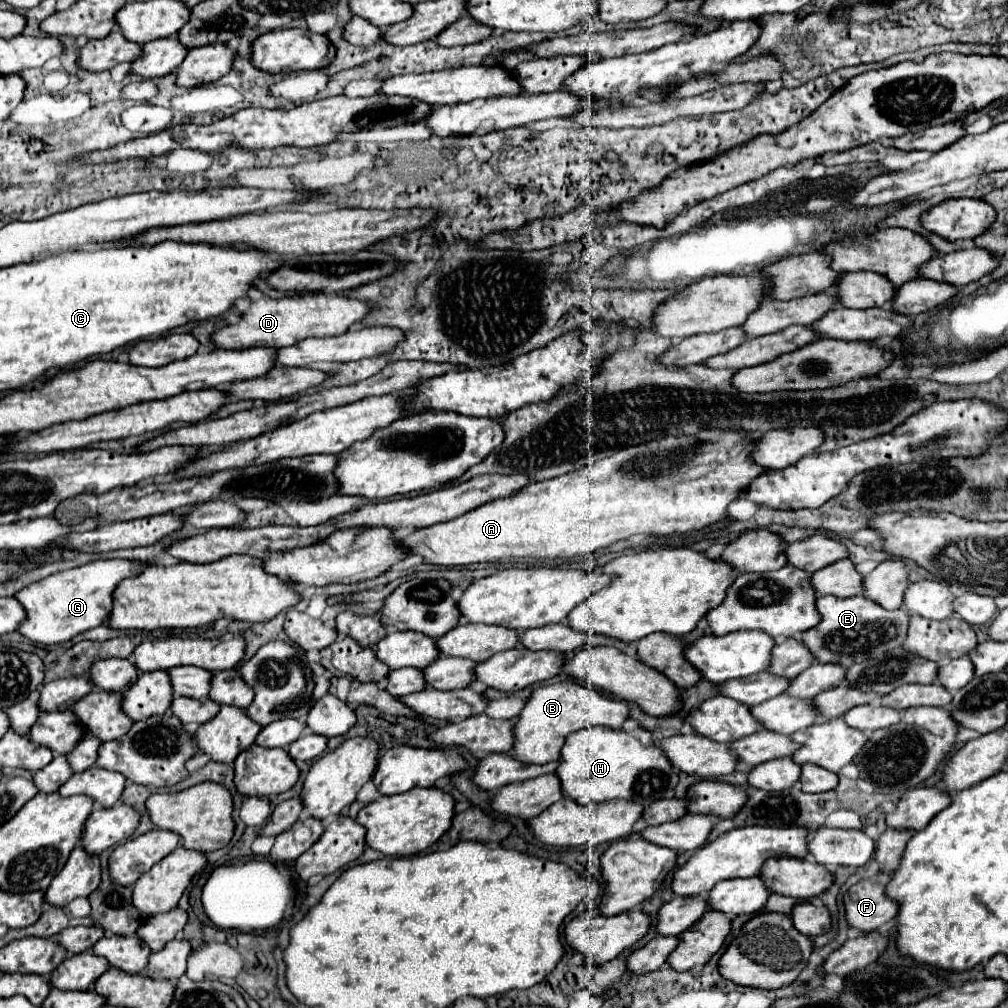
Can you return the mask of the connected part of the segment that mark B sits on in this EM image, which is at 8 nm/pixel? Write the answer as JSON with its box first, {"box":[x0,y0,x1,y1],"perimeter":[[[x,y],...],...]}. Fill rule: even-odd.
{"box":[512,681,630,763],"perimeter":[[[566,681],[566,683],[554,683],[544,685],[532,691],[526,707],[520,713],[520,721],[514,727],[516,743],[512,749],[512,755],[524,763],[550,763],[560,759],[560,751],[564,745],[564,739],[580,729],[606,725],[606,727],[622,727],[622,723],[628,719],[630,709],[628,703],[622,699],[612,699],[588,685]]]}

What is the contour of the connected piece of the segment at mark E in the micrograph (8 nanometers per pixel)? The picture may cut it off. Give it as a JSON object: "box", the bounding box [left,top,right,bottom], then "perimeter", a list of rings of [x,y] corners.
{"box":[802,595,908,667],"perimeter":[[[822,595],[818,597],[816,607],[822,613],[822,623],[806,631],[802,635],[802,643],[814,653],[818,663],[838,663],[852,667],[852,663],[862,663],[864,659],[874,659],[894,647],[900,647],[908,633],[908,611],[888,611],[864,595],[848,599]]]}

